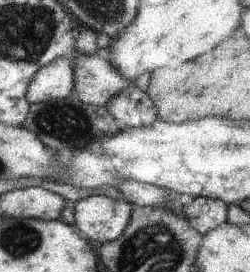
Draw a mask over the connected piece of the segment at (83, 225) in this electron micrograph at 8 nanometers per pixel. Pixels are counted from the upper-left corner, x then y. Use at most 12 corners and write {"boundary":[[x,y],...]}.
{"boundary":[[89,196],[74,207],[75,228],[89,241],[115,240],[134,206]]}

